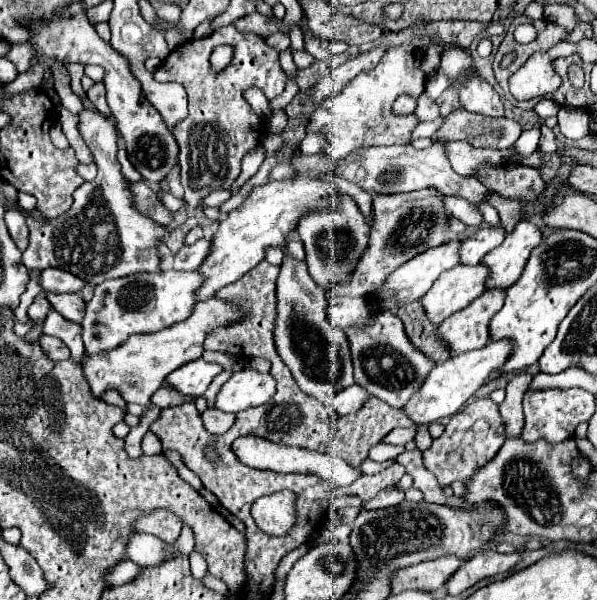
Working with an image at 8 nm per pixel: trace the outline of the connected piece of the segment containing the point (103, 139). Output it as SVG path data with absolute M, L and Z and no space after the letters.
M84 109L78 129L94 155L98 175L94 181L82 183L74 191L74 203L64 215L40 221L20 211L30 229L30 245L22 255L24 265L28 269L58 267L90 285L100 285L106 279L134 273L160 273L158 243L166 235L166 227L154 223L134 207L134 195L130 191L132 183L124 179L120 163L116 161L118 147L114 125L108 119Z

